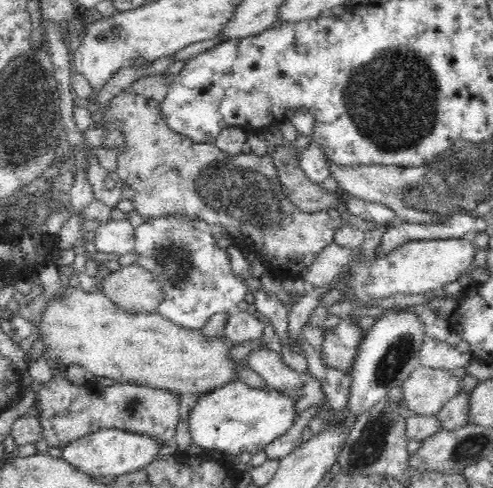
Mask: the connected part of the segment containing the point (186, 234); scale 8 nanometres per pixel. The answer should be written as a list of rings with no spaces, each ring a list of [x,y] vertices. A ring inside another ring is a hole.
[[[167,215],[158,219],[146,219],[146,222],[135,228],[136,244],[134,256],[136,264],[152,271],[166,291],[166,298],[158,306],[158,313],[172,322],[187,329],[202,329],[214,315],[231,312],[239,302],[250,299],[245,278],[235,274],[224,248],[218,247],[210,228],[204,222],[188,219],[184,215]]]

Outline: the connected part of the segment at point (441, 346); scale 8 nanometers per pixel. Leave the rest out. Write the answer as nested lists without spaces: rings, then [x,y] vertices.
[[[427,335],[423,340],[419,354],[420,365],[452,370],[458,367],[466,367],[475,359],[472,352],[460,353],[448,343],[430,335]]]

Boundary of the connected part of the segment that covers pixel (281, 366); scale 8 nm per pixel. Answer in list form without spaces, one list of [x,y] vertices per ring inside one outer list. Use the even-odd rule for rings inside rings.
[[[267,348],[250,354],[248,357],[250,367],[265,380],[267,386],[285,394],[293,402],[304,398],[304,386],[306,386],[304,378],[296,369],[287,366],[281,360],[282,354]]]

